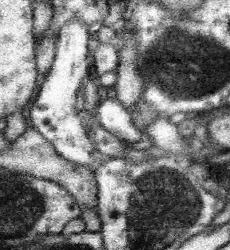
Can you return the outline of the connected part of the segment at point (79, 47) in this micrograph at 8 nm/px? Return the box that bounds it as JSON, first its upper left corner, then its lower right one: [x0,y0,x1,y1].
[27,17,101,166]

